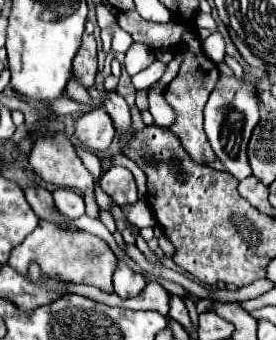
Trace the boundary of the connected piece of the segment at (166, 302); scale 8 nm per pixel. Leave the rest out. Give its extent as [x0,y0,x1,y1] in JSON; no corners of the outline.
[100,282,170,314]

